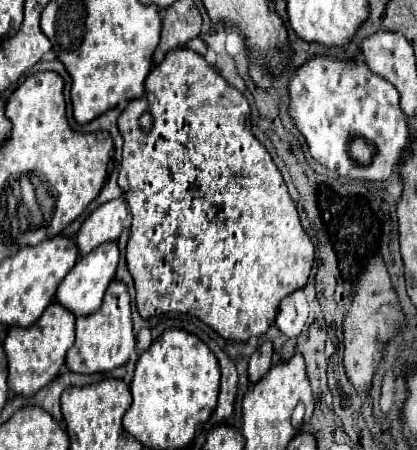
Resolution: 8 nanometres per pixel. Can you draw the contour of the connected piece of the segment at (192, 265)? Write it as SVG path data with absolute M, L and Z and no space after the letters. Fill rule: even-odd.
M177 47L177 49L169 51L165 55L163 63L159 63L157 67L151 69L151 73L145 81L145 95L129 101L129 105L121 113L119 131L125 139L125 145L123 145L123 161L121 161L121 169L119 169L119 187L123 189L123 197L133 215L131 235L127 241L125 257L127 257L127 267L129 267L129 273L133 277L135 289L137 289L137 299L135 299L137 311L143 319L149 319L149 317L161 315L161 313L169 313L169 311L179 311L179 313L187 313L187 315L201 319L205 325L209 325L213 331L217 331L225 339L249 341L251 337L263 335L271 327L283 297L287 297L289 293L307 285L307 279L309 279L309 273L313 267L315 247L301 227L297 207L287 193L287 187L283 183L279 169L275 167L267 149L251 133L249 113L251 113L251 109L249 109L247 99L235 87L231 87L211 65L207 65L207 61L201 55L197 55L195 51L191 51L187 47ZM145 111L149 111L155 117L153 129L149 133L143 133L139 127L139 117Z

